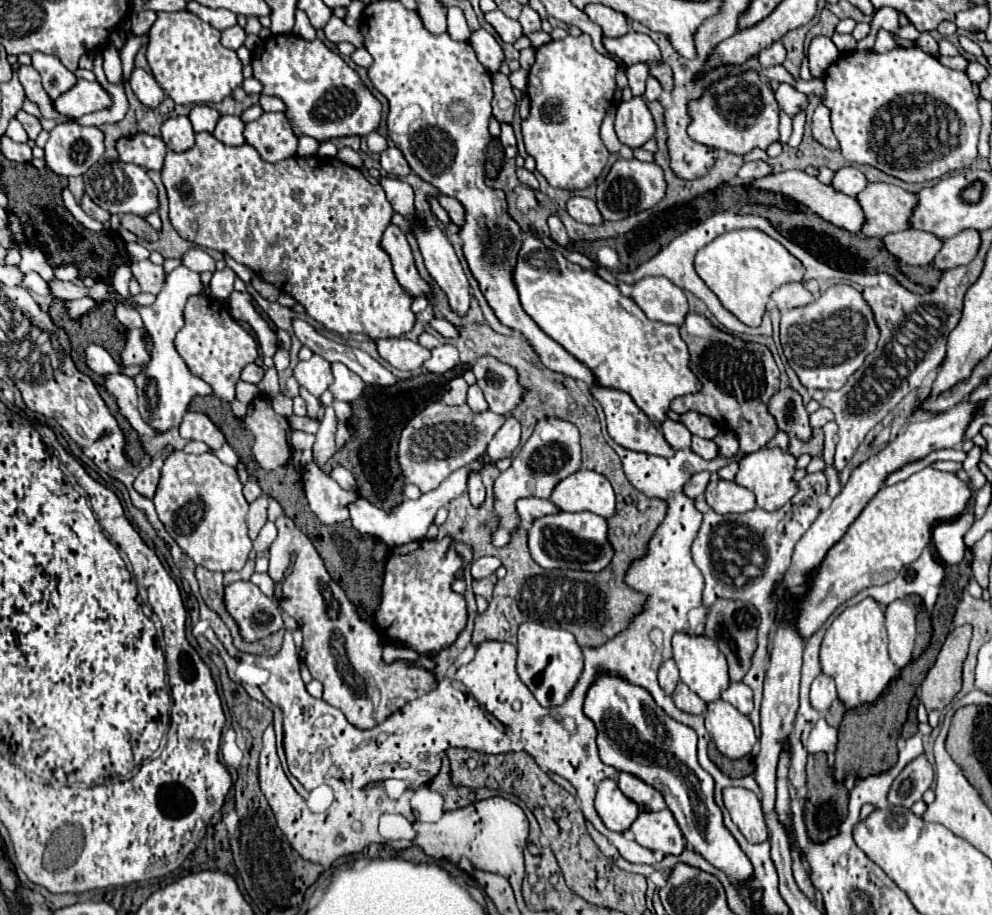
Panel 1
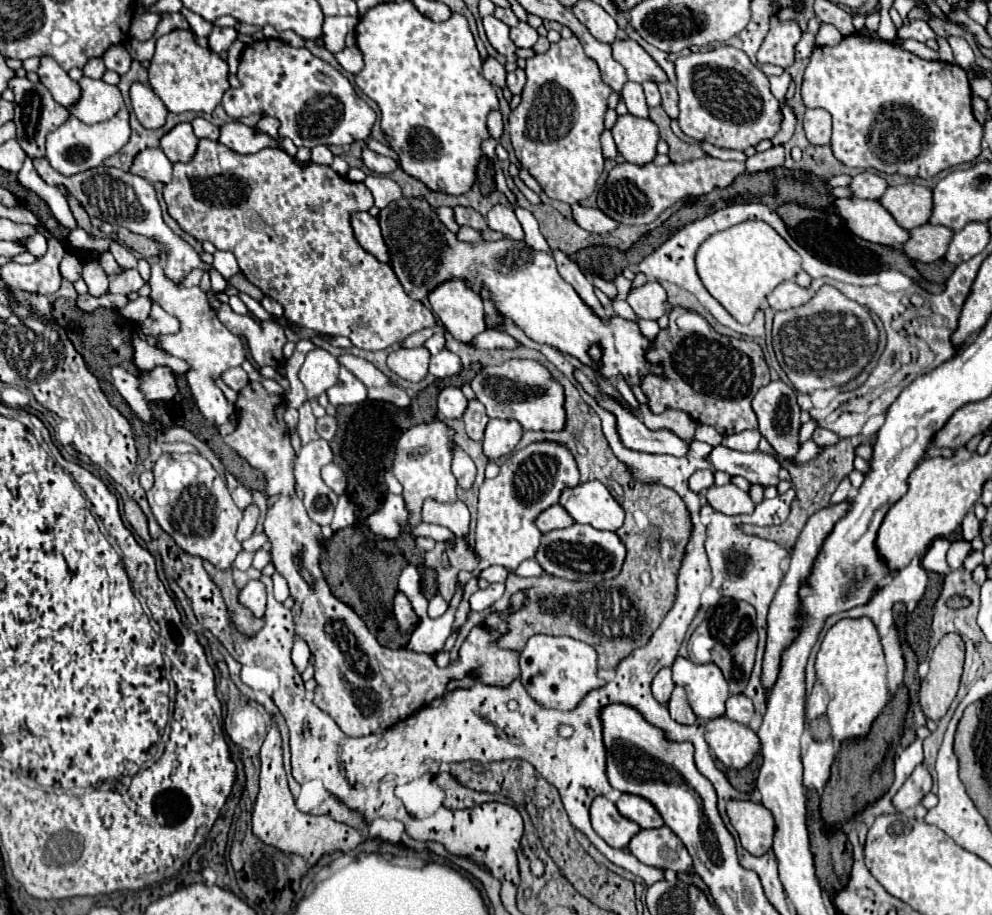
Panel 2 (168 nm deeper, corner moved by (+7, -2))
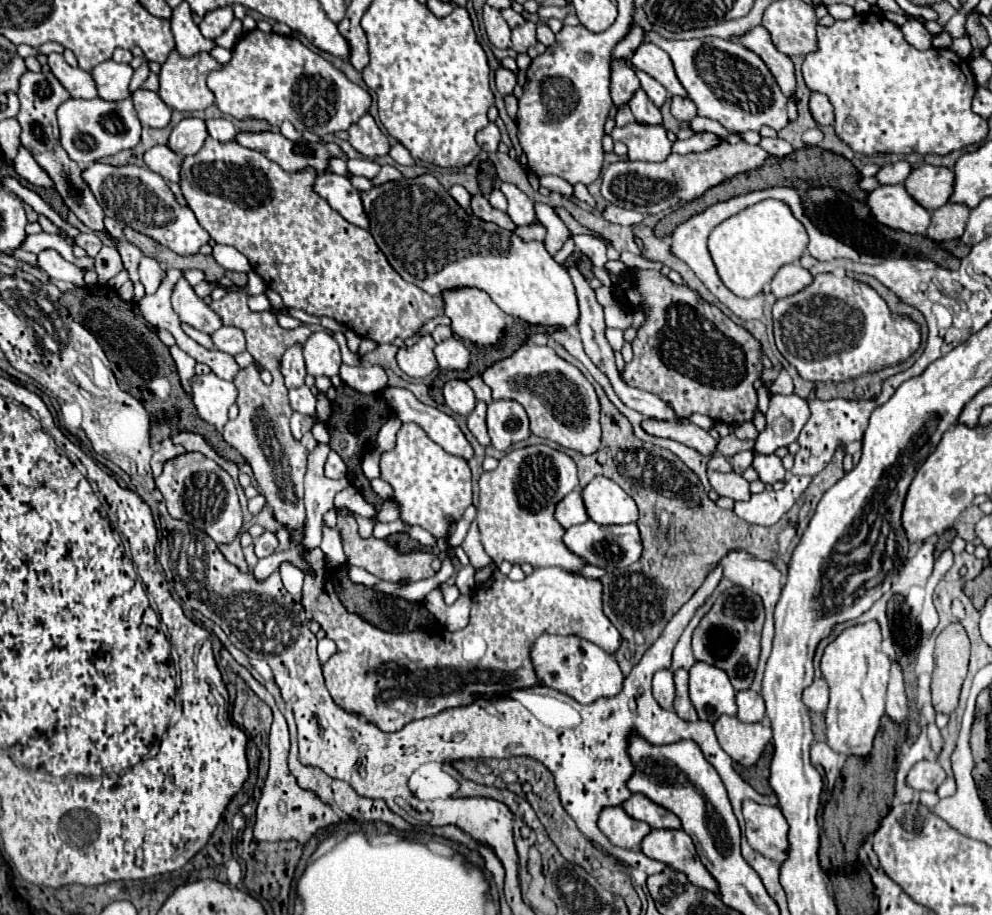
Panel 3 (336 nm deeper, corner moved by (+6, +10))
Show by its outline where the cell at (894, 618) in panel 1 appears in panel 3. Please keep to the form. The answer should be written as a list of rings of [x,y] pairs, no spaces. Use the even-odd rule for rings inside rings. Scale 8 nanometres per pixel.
[[[897,661],[891,663],[891,681],[889,681],[889,689],[887,689],[887,715],[897,723],[903,723],[907,719],[903,671]]]

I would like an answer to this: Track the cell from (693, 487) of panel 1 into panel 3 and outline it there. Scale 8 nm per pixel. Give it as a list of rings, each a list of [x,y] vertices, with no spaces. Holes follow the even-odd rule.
[[[715,453],[709,457],[709,463],[707,463],[707,471],[721,471],[721,473],[727,473],[731,471],[731,465],[729,465],[729,459]]]

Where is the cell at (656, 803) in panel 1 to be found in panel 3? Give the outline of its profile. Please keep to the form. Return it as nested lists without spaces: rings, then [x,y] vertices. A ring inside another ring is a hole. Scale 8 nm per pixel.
[[[633,793],[629,799],[625,799],[623,801],[623,809],[633,819],[649,823],[651,829],[681,829],[681,823],[679,823],[679,819],[673,813],[669,813],[661,805],[649,801],[641,793]]]

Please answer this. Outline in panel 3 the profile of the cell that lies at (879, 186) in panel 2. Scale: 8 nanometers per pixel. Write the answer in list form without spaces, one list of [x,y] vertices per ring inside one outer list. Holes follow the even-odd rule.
[[[905,161],[893,163],[893,165],[885,165],[877,171],[875,179],[879,181],[879,185],[895,185],[895,183],[903,183],[905,177],[911,173],[911,165]]]

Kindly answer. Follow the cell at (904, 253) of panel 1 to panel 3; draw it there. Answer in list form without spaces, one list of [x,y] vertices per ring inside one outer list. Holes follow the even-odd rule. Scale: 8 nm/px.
[[[945,203],[943,207],[931,213],[931,225],[925,235],[935,243],[959,239],[967,219],[969,219],[969,209],[965,205]]]

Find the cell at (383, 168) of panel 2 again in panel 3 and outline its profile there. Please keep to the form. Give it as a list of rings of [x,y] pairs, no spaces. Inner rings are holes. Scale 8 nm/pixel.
[[[367,113],[349,129],[349,143],[363,155],[363,157],[381,157],[389,153],[389,139],[381,133],[373,117]]]

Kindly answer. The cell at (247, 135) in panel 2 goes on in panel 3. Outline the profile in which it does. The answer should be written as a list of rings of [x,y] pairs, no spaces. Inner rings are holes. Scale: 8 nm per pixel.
[[[239,131],[235,141],[243,147],[265,153],[265,157],[279,163],[285,171],[313,167],[317,169],[317,173],[323,173],[331,155],[343,157],[343,151],[335,143],[319,145],[319,143],[307,143],[305,139],[293,143],[285,139],[281,133],[273,133],[273,131],[259,131],[259,133]]]

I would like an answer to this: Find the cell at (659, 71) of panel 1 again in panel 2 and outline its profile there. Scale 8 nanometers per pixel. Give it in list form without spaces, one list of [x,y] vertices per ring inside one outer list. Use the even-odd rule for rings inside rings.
[[[666,81],[666,83],[658,83],[658,89],[660,89],[660,95],[662,95],[664,111],[668,113],[670,119],[676,119],[678,117],[678,93],[676,93],[676,87],[670,81]]]

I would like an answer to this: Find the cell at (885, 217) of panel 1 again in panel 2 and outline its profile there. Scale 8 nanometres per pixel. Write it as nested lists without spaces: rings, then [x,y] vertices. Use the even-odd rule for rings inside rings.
[[[904,183],[888,187],[880,203],[904,229],[914,229],[928,223],[932,213],[932,191],[924,185]]]

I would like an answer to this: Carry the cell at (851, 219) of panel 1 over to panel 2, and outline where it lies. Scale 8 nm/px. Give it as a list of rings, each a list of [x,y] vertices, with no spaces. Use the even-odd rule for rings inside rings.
[[[858,197],[836,199],[838,215],[846,221],[848,229],[864,241],[902,247],[910,231],[900,227],[896,219],[880,205],[880,201],[866,201]]]

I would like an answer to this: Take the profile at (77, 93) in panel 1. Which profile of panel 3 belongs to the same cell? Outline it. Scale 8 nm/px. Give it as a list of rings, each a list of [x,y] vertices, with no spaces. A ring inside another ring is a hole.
[[[103,61],[91,71],[97,95],[105,101],[121,101],[129,97],[129,81],[133,77],[133,69],[127,63],[115,63],[115,61]]]

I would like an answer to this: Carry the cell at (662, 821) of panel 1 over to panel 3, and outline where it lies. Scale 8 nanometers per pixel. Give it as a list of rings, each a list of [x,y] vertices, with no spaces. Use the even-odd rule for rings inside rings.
[[[653,829],[649,835],[643,837],[641,851],[651,859],[683,871],[697,887],[717,891],[715,879],[697,857],[695,845],[683,829]]]

